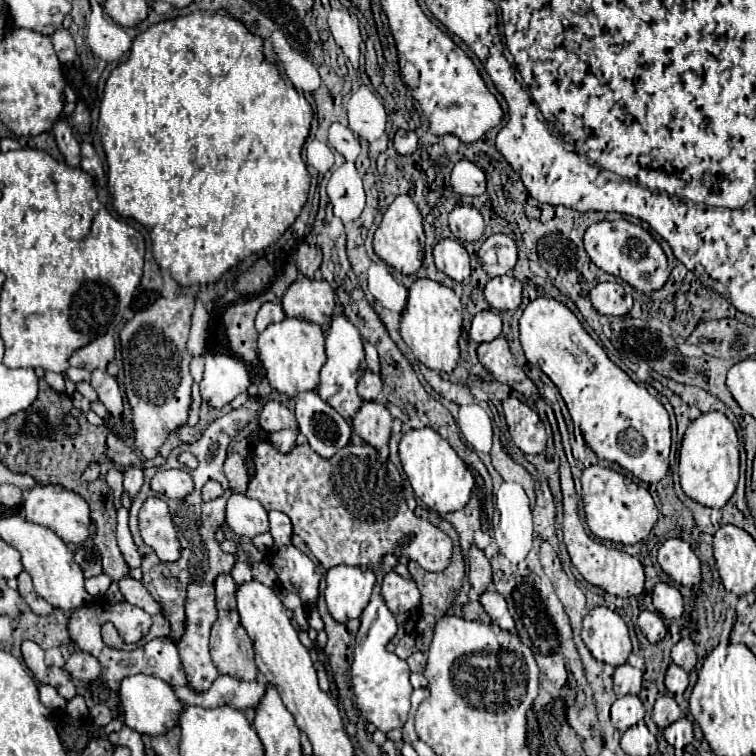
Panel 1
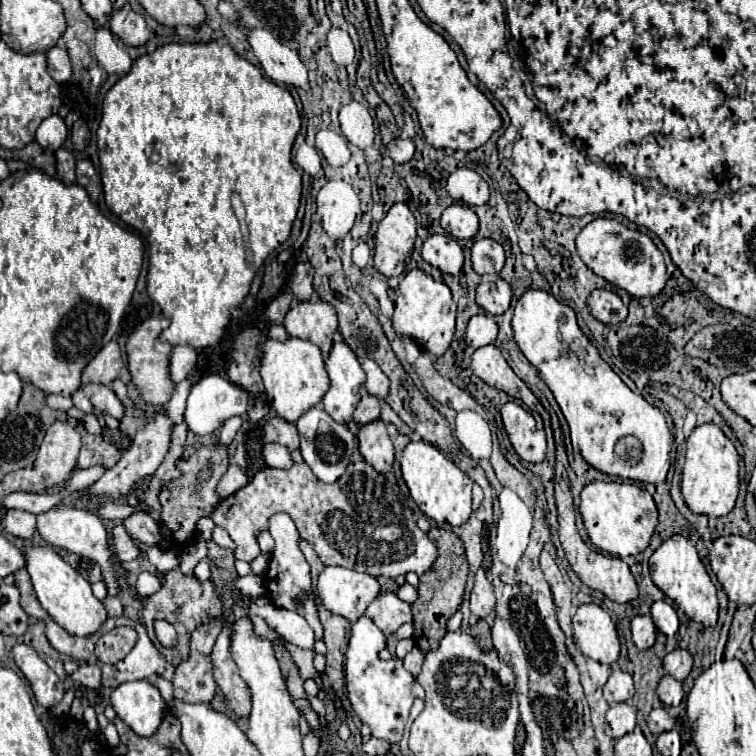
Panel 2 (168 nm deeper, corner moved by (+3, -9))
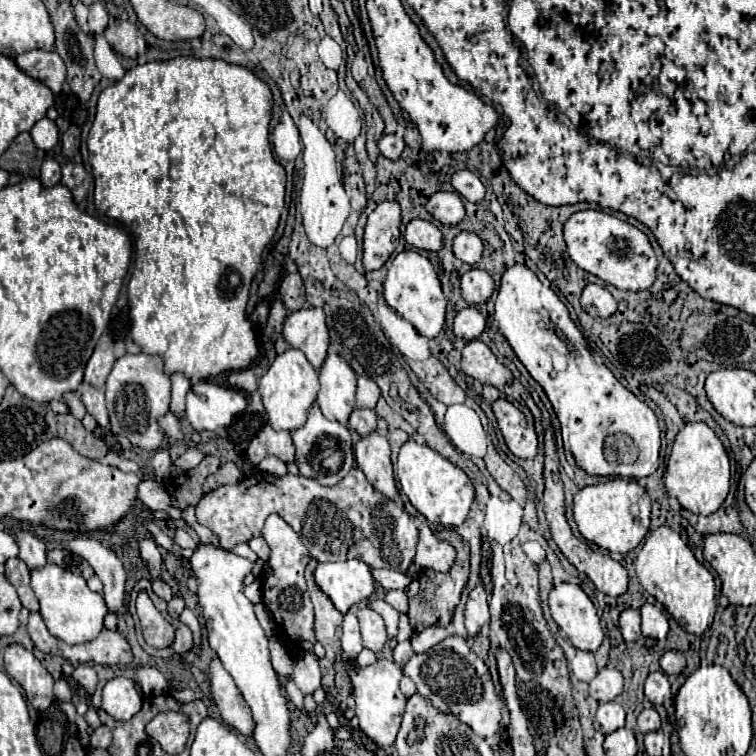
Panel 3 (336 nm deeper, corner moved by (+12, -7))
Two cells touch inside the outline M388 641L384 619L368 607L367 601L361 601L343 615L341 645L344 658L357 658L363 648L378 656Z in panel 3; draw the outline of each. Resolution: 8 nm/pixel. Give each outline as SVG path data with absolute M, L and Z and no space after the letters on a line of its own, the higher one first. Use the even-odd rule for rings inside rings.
M361 601L356 606L356 613L364 648L372 650L378 656L389 641L384 619L378 612L368 607L367 601Z
M356 608L343 615L341 645L342 656L347 659L357 658L364 648Z

